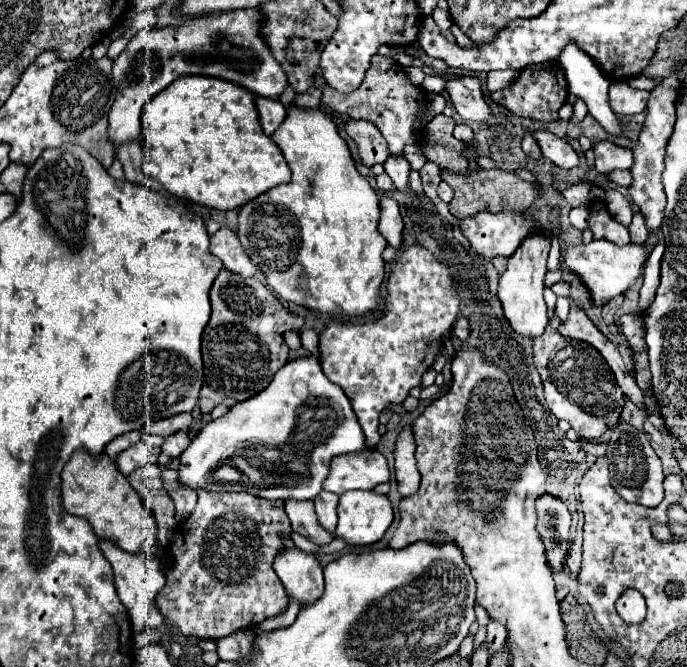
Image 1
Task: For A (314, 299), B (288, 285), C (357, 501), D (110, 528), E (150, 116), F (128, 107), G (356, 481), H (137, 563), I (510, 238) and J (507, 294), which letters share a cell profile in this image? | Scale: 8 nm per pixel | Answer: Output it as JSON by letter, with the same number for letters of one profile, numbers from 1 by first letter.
{"A":1,"B":1,"C":2,"D":3,"E":4,"F":5,"G":6,"H":7,"I":8,"J":9}

